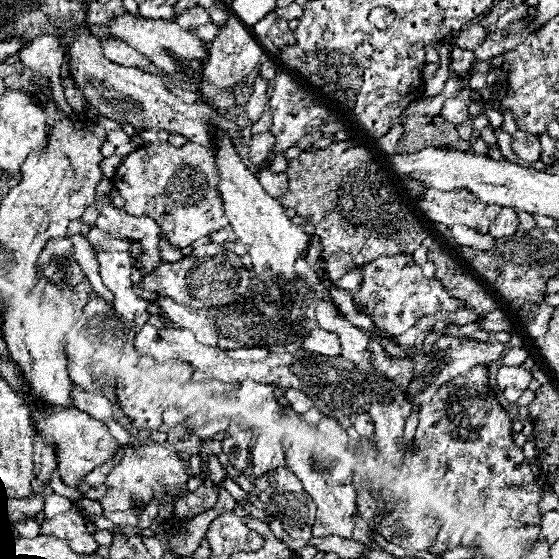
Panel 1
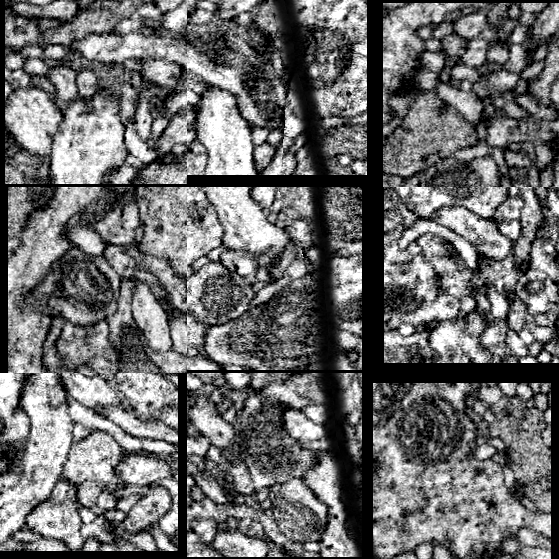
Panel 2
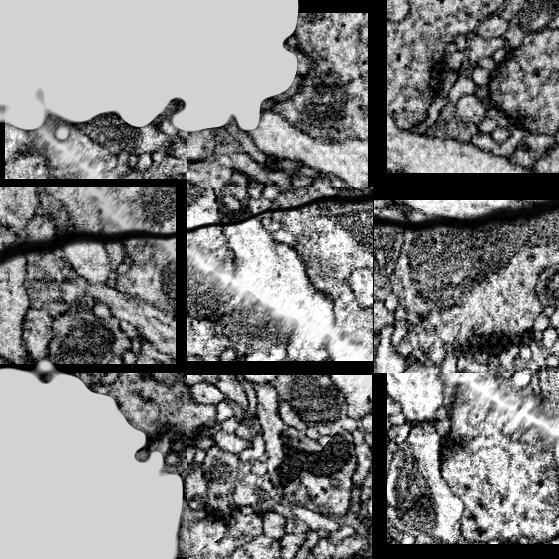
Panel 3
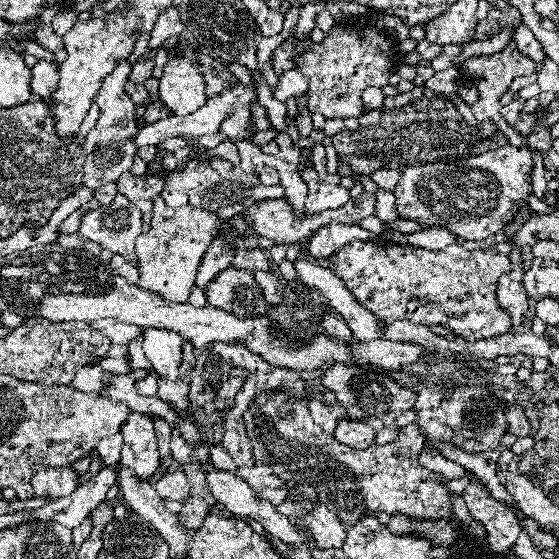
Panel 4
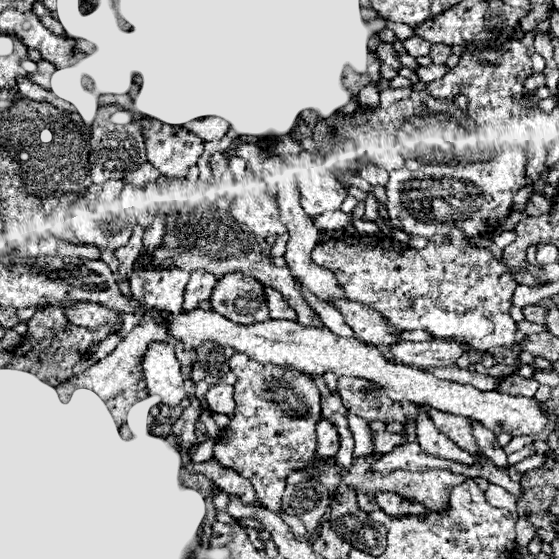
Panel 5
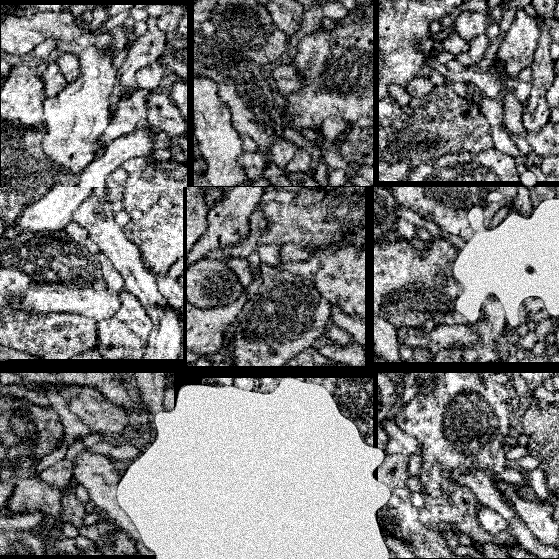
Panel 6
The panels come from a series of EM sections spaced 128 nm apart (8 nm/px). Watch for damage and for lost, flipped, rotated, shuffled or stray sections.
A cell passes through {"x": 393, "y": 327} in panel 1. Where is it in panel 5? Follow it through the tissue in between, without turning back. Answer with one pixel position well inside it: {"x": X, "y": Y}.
{"x": 454, "y": 290}

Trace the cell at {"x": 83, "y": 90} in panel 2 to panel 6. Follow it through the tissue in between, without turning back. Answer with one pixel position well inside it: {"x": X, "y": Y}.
{"x": 70, "y": 66}

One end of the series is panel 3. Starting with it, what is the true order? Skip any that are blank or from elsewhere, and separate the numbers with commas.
3, 1, 2, 6, 4, 5

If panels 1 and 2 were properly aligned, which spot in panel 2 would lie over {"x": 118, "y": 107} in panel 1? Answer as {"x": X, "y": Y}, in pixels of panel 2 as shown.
{"x": 137, "y": 120}

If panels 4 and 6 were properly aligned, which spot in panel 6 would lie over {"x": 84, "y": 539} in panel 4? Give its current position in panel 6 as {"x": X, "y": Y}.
{"x": 60, "y": 538}

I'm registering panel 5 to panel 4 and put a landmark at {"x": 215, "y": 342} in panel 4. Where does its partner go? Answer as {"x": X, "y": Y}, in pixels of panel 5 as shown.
{"x": 211, "y": 344}

